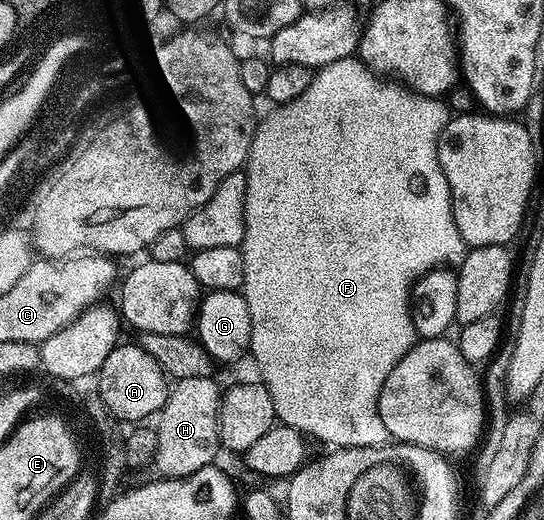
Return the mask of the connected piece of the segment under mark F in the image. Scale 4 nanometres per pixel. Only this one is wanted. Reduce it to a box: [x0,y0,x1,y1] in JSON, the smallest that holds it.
[239,56,466,448]

